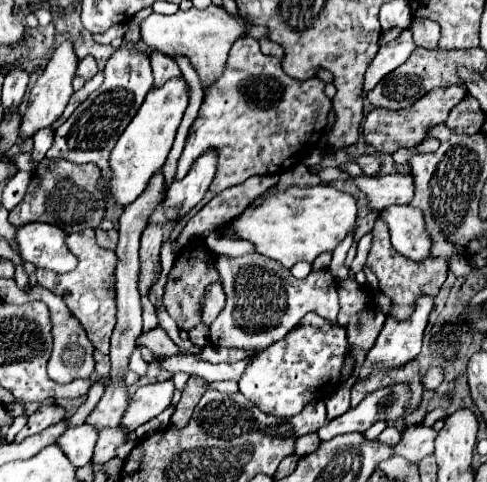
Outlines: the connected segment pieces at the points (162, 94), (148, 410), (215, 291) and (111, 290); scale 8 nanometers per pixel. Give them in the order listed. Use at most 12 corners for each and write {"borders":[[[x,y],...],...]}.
{"borders":[[[183,76],[151,88],[109,158],[127,206],[165,164],[187,104]],[[173,380],[139,386],[121,426],[137,426],[171,404]],[[219,282],[209,286],[203,302],[203,322],[215,320],[215,308],[225,306]],[[93,230],[67,236],[73,272],[37,272],[101,354],[117,320],[117,254]]]}

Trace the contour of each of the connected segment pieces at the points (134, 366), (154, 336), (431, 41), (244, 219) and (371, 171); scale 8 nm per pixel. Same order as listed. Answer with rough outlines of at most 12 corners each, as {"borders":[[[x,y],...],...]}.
{"borders":[[[141,352],[131,354],[128,370],[145,376],[147,364]],[[161,326],[143,334],[139,346],[155,356],[183,354]],[[413,18],[417,46],[437,48],[439,28],[429,18]],[[335,186],[289,188],[235,218],[285,268],[333,252],[357,226]],[[373,154],[357,158],[365,176],[379,172],[381,160]]]}

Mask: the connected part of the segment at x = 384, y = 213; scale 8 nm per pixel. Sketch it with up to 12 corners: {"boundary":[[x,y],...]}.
{"boundary":[[389,206],[379,220],[391,244],[411,260],[429,256],[423,214],[413,206]]}

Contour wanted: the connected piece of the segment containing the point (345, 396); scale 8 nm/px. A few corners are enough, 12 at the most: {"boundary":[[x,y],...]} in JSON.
{"boundary":[[337,390],[327,400],[327,420],[345,414],[349,390]]}

